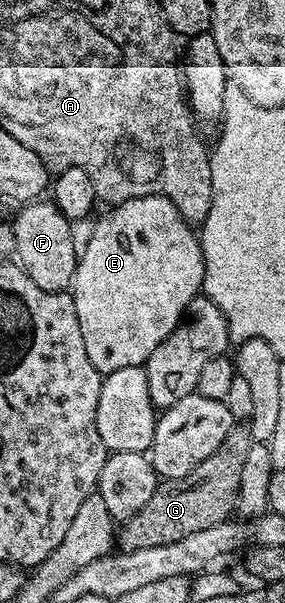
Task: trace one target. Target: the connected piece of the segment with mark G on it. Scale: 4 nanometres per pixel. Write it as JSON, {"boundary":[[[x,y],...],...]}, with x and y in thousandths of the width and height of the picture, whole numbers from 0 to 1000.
{"boundary":[[[825,706],[768,733],[768,746],[740,760],[712,760],[670,786],[625,796],[554,801],[544,819],[481,856],[435,864],[418,876],[418,909],[428,915],[488,912],[502,905],[572,905],[586,899],[628,899],[695,879],[730,879],[821,854],[839,819],[839,799],[853,793],[853,773],[867,750],[881,746],[870,708]]]}

